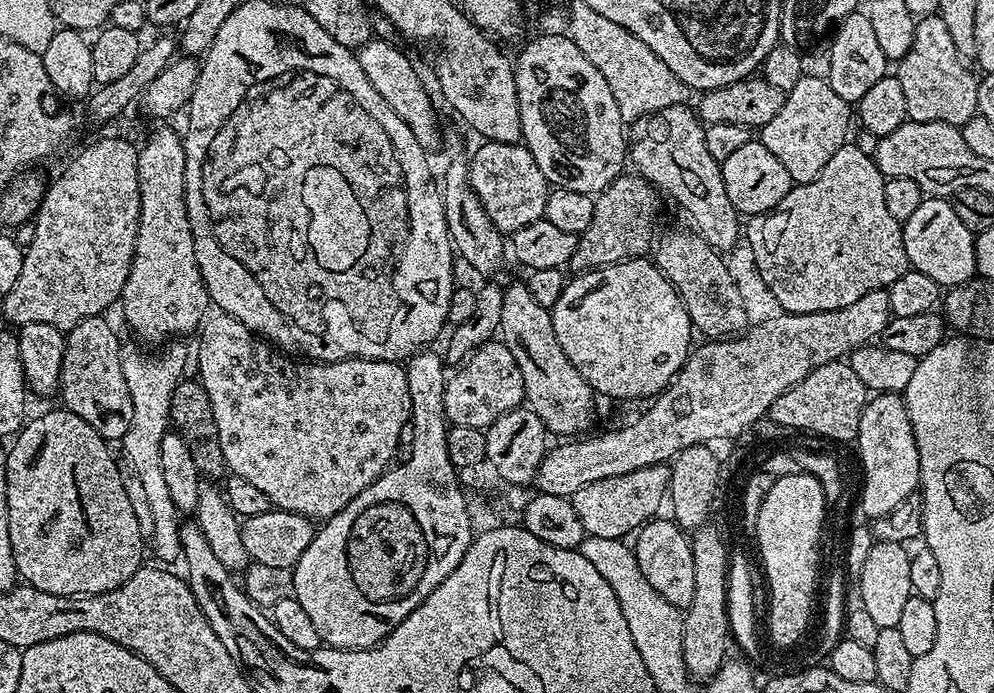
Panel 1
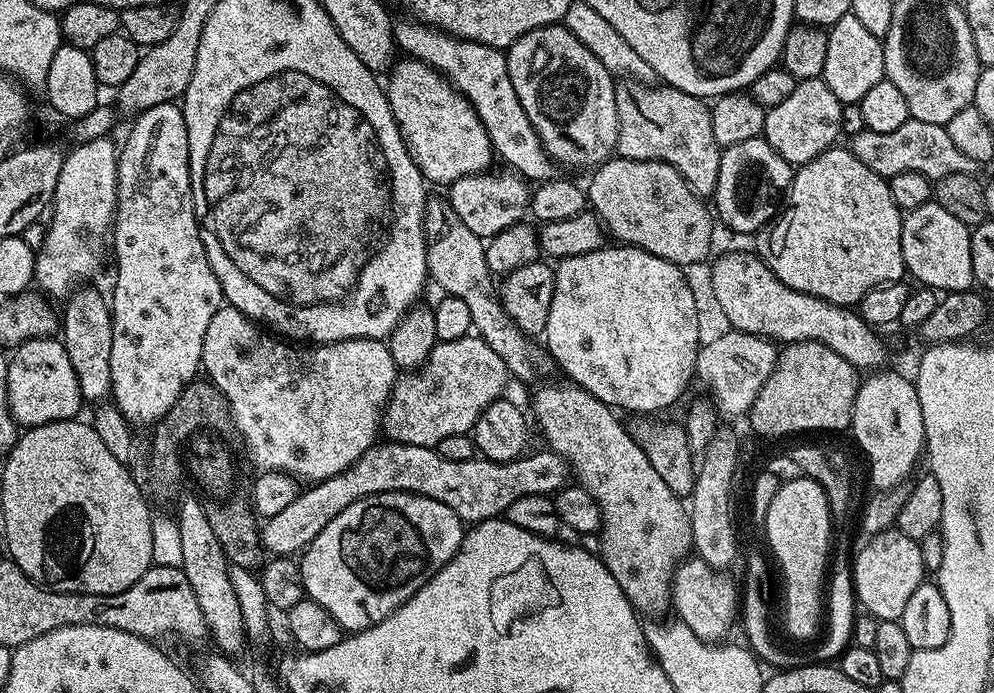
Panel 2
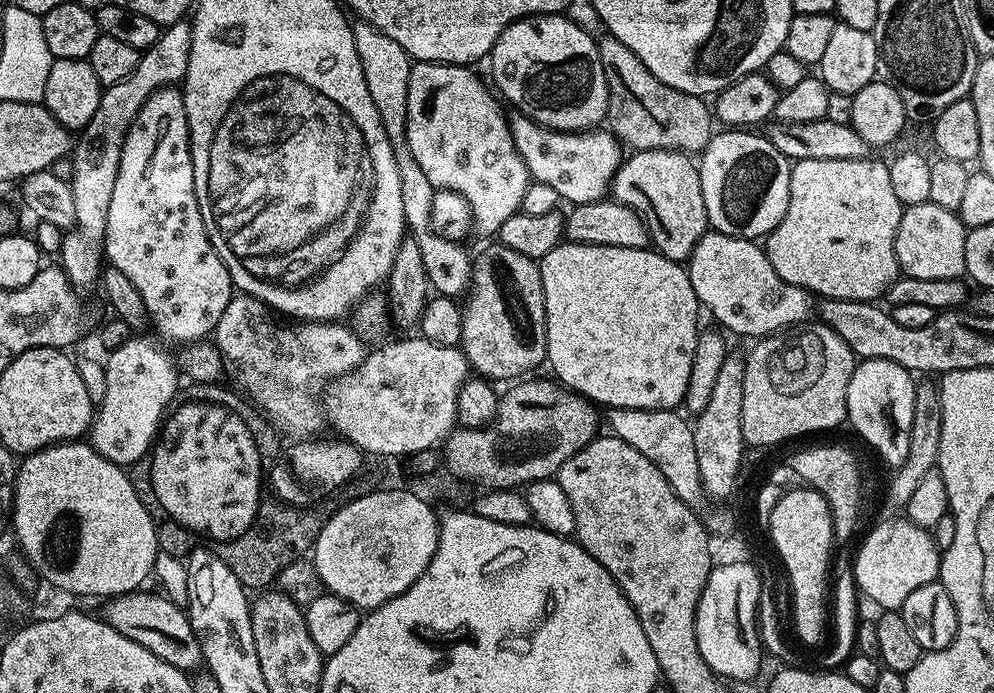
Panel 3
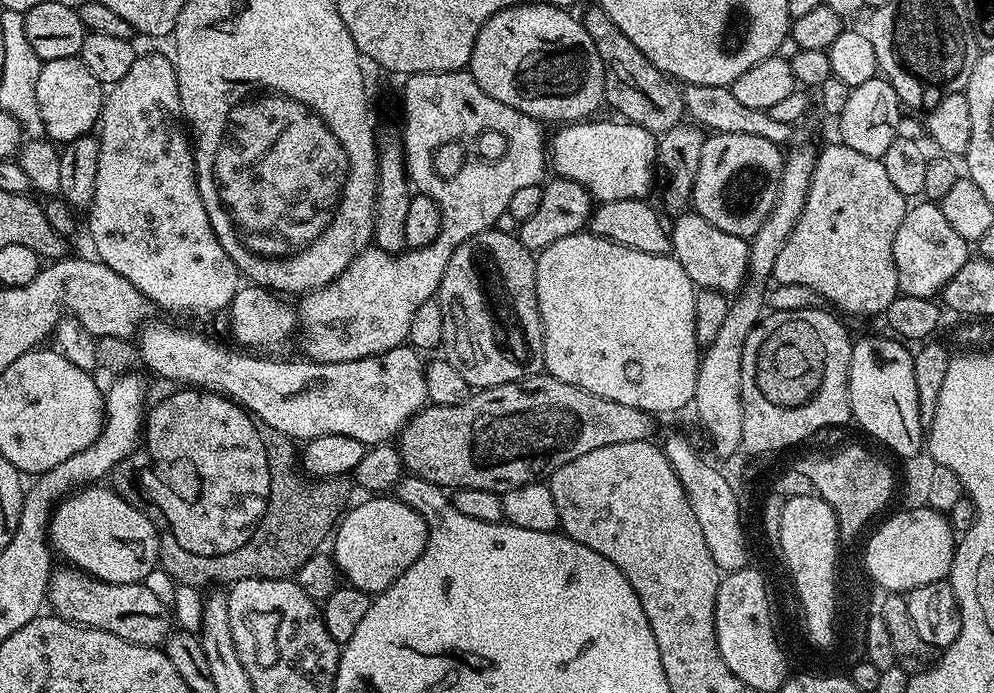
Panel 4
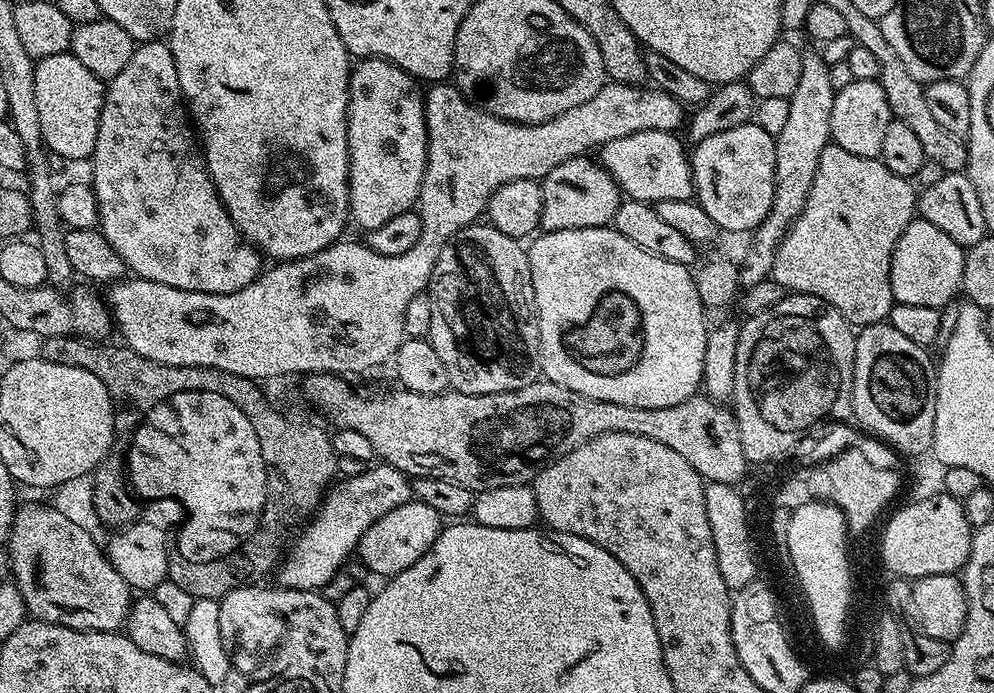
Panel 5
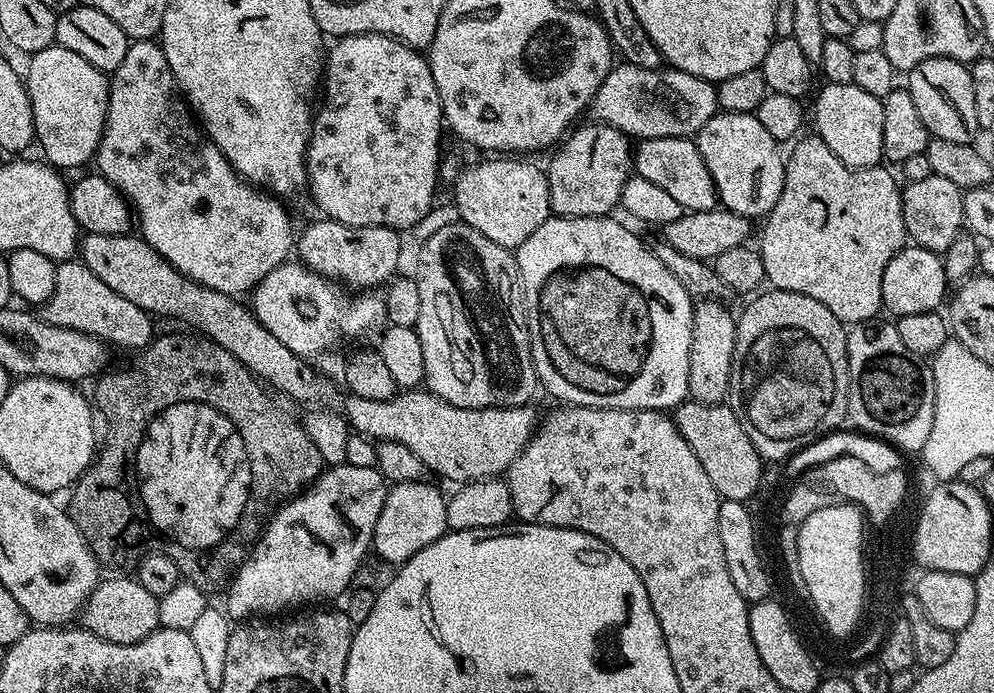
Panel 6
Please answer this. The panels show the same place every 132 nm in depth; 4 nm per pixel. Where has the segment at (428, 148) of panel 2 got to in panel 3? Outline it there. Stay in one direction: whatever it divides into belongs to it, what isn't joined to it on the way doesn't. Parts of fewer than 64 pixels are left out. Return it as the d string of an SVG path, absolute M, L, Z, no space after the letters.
M413 63L410 90L406 98L406 138L410 154L414 154L418 166L422 166L432 185L437 190L454 190L470 202L475 231L496 234L506 218L520 211L530 177L528 167L522 162L512 142L508 119L505 112L500 110L493 89L487 83L484 85L472 71L471 67L462 64Z

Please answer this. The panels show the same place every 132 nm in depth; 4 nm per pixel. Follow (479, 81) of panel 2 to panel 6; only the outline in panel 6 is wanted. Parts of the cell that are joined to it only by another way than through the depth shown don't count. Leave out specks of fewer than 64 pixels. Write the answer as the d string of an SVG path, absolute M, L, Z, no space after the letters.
M671 136L639 141L634 152L634 172L635 175L646 178L646 182L662 186L662 190L666 190L666 194L671 194L674 202L678 202L678 206L685 213L705 212L717 207L718 197L714 178L710 178L710 170L706 170L706 162L696 149L695 139Z

